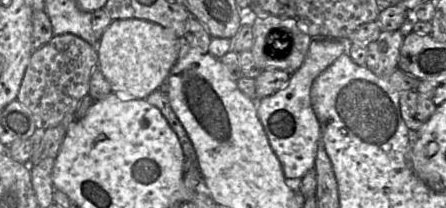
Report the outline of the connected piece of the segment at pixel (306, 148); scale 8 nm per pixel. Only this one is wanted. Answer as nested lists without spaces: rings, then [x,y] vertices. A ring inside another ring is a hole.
[[[314,38],[302,66],[291,74],[289,82],[274,94],[255,101],[258,118],[287,180],[302,179],[315,167],[322,134],[320,123],[311,105],[312,84],[339,56],[347,52],[349,43],[348,40]]]

